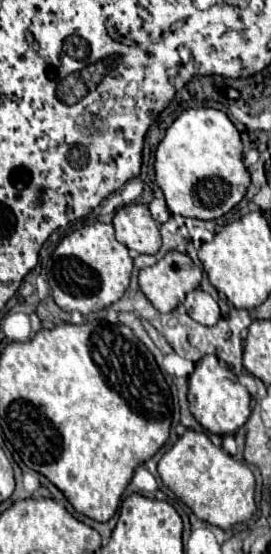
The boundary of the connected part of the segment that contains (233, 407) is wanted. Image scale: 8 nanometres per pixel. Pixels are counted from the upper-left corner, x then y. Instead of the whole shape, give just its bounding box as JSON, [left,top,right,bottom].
[187,355,251,435]

